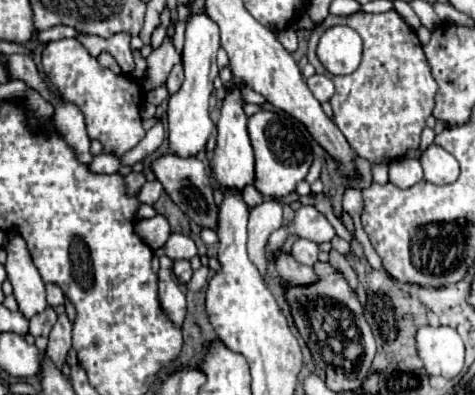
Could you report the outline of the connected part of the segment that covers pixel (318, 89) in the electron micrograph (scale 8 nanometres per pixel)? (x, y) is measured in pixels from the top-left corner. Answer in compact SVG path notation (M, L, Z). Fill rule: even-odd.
M319 74L307 78L307 86L309 86L309 90L313 92L313 96L315 96L319 102L327 102L327 100L333 96L333 92L335 92L333 82L331 82L327 76L319 76Z

